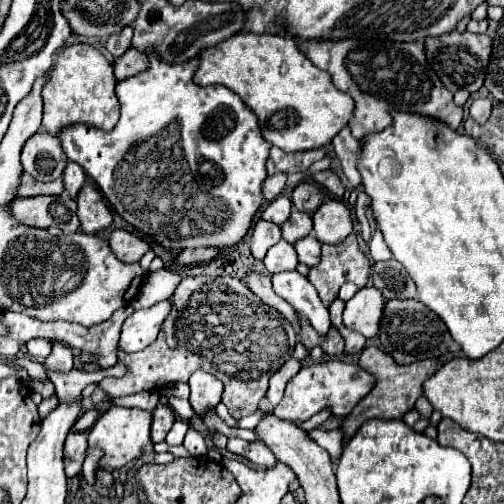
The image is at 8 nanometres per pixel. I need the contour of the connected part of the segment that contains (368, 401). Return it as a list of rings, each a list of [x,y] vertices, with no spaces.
[[[368,346],[362,350],[360,354],[360,362],[362,368],[366,368],[374,378],[376,378],[376,386],[372,388],[372,392],[352,410],[352,414],[348,414],[342,422],[342,430],[346,432],[346,440],[350,440],[350,436],[356,434],[356,430],[370,418],[382,418],[382,420],[392,420],[392,418],[402,418],[406,412],[410,412],[414,408],[414,402],[418,400],[418,396],[422,396],[422,382],[428,380],[440,366],[442,360],[432,358],[432,360],[420,360],[414,364],[396,364],[392,356],[384,354],[382,350],[378,350],[376,346]]]

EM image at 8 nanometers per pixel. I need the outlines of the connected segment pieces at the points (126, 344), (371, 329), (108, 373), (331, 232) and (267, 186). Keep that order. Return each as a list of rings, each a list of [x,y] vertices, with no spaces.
[[[164,300],[162,304],[156,304],[146,310],[136,310],[122,324],[122,332],[116,348],[128,354],[144,350],[150,342],[156,340],[160,326],[166,318],[166,312],[170,312],[170,300]]]
[[[364,286],[352,300],[346,302],[344,324],[350,330],[360,332],[364,338],[372,338],[378,334],[384,304],[386,300],[378,288]]]
[[[116,364],[114,368],[99,369],[92,372],[84,372],[78,368],[72,368],[70,372],[54,372],[48,366],[44,366],[46,376],[56,386],[58,400],[72,400],[72,396],[78,396],[88,384],[99,383],[105,377],[122,377],[126,374],[124,364]]]
[[[326,200],[314,214],[314,236],[322,244],[340,244],[352,232],[352,216],[340,200]]]
[[[276,172],[274,176],[266,176],[266,180],[262,184],[262,196],[264,196],[264,200],[272,202],[278,194],[282,194],[284,182],[286,182],[286,174],[282,174],[282,172]]]

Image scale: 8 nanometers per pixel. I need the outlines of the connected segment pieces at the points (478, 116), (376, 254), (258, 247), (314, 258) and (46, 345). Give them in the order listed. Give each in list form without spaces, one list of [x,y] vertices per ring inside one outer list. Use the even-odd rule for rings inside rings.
[[[490,96],[486,98],[476,98],[470,106],[470,116],[478,122],[478,124],[484,124],[488,118],[490,118],[490,112],[492,112],[492,106],[494,106],[494,100]]]
[[[376,230],[376,234],[370,240],[370,258],[374,262],[378,262],[378,260],[390,260],[390,250],[386,248],[386,242],[382,240],[382,236],[378,236],[378,230]]]
[[[258,220],[254,224],[252,238],[250,238],[250,252],[252,252],[252,256],[256,260],[262,260],[266,256],[268,248],[272,248],[280,238],[282,238],[280,236],[280,226],[264,222],[264,220]]]
[[[306,236],[294,244],[298,252],[298,260],[306,264],[308,268],[316,266],[320,262],[320,242],[314,236]]]
[[[34,338],[34,340],[28,340],[26,346],[28,346],[28,356],[34,358],[34,360],[46,358],[46,356],[50,356],[50,352],[52,352],[52,342],[46,340],[46,338]]]

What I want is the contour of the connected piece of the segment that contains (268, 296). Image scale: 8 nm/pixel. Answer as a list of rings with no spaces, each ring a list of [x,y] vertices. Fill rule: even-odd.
[[[248,272],[244,284],[246,284],[260,300],[264,300],[264,304],[270,304],[272,308],[276,308],[278,312],[282,312],[294,326],[298,326],[298,314],[294,312],[294,308],[292,308],[286,300],[282,300],[282,298],[272,290],[270,276],[258,274],[258,272]]]

